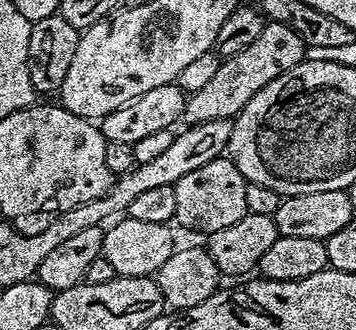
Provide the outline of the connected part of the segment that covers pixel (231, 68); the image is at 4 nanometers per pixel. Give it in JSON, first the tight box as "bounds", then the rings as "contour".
{"bounds":[182,21,308,126],"contour":[[[272,21],[266,24],[264,31],[260,31],[260,39],[255,39],[249,47],[244,47],[236,55],[225,58],[219,64],[216,76],[211,79],[200,91],[189,94],[186,99],[186,106],[182,112],[182,121],[187,126],[208,123],[212,119],[229,120],[238,116],[238,112],[272,79],[284,75],[284,71],[292,71],[300,62],[307,60],[308,47],[296,35],[296,31],[290,25],[279,21]]]}

